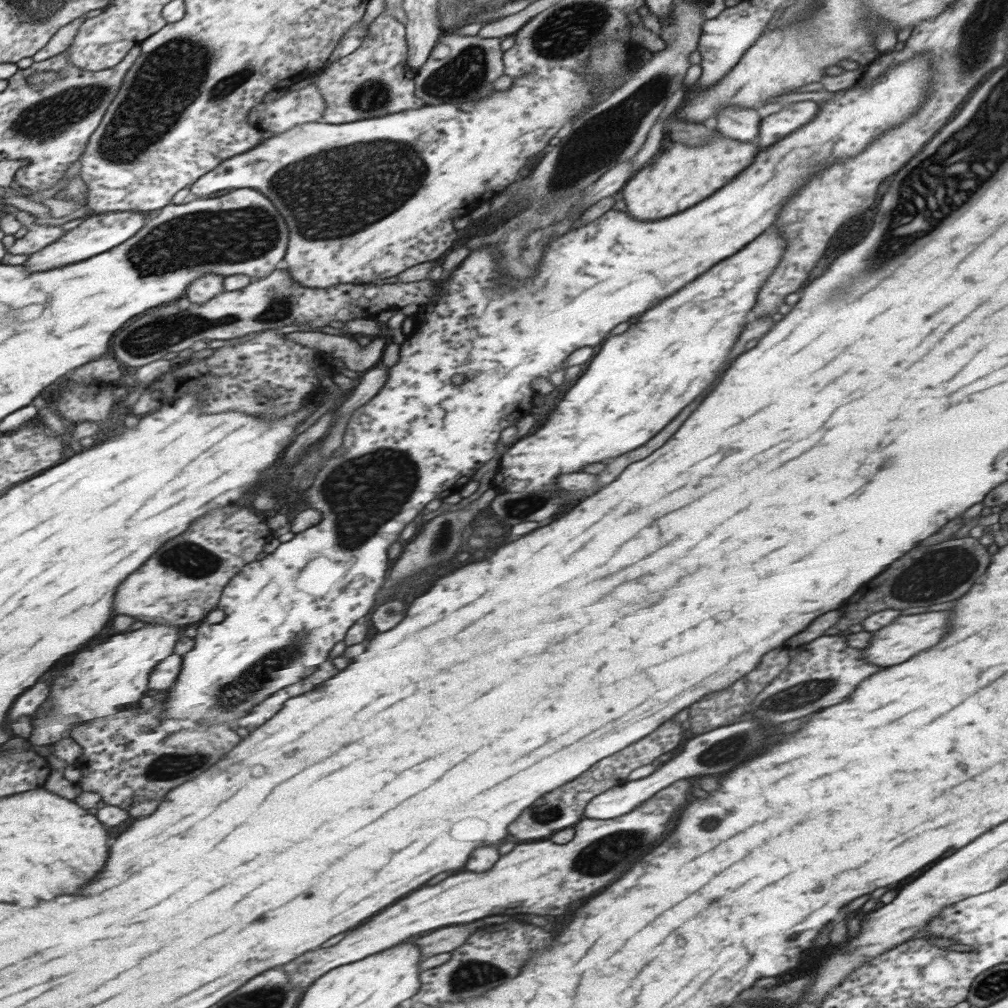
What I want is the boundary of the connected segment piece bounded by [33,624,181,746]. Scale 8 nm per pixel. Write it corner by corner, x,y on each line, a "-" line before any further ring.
149,624
141,630
117,634
109,642
97,644
93,648
83,648
81,652
77,652
69,660
71,664
67,662
65,668
57,672
49,700
41,706
37,718
33,716
33,742
43,746
71,738
73,726
89,722
93,718
109,716
109,706
111,714
115,714
125,710
125,704
139,702
149,690
149,676
153,668
173,654
179,634
181,628

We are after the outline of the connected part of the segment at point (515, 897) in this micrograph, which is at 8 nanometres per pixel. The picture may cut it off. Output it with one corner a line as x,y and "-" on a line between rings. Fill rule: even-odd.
677,780
667,788
655,792
651,798
647,798
627,814
607,820
585,818
581,820
581,824
575,824
575,836
569,844
553,844
549,840
517,844
509,854
503,854
493,864
493,870
477,874
459,872
447,876
443,882
419,888
417,892
413,892
411,898
405,896
405,900
399,900
397,906
391,904
389,908
385,908
385,912
373,916
373,920
367,920
365,924
357,926
357,930
349,932
336,945
307,952
301,960
287,964
285,970
295,982
293,985
307,990
315,980
319,980
329,970
343,967
343,964
356,963
403,942
409,936
427,930
453,924
467,924
483,916
493,916
493,912
517,908
519,904
525,904
523,912
537,908
535,912
541,916
559,916
567,910
567,902
575,902
597,892
599,888
611,884
613,878
619,878
619,874
623,874
631,864
641,860
641,856
645,856
651,850
651,846
657,844
661,828
667,826
675,812
679,812
685,806
687,788
687,780

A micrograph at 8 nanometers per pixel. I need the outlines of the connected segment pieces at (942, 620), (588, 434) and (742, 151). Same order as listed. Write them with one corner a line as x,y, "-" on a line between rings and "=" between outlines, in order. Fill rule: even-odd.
923,612
923,614
909,614
899,616
891,624
883,626
879,632
873,632
871,642
865,648
865,656
869,656
869,664
877,666
893,666
899,664
919,650
925,650
941,640
947,628
947,612
=
775,230
765,232
765,236
761,236
761,240
753,240
753,244
745,248
745,252
737,252
737,256
721,260
717,268
709,268
705,276
697,276
693,284
687,284
685,288
681,288
681,292
669,296
669,300
661,300
661,304
649,308
649,312
645,312
645,316
641,316
635,326
625,330
625,334
605,340
599,352
591,358
585,372
557,402
555,414
551,412
535,434
517,440
501,456
499,470
493,476
495,480
491,482
493,488
497,488
499,492
555,492
559,490
555,484
557,476
579,472
579,466
595,464
631,452
633,448
645,444
651,436
655,436
655,432
659,432
673,416
677,416
679,410
683,410
693,398
697,398
721,372
727,350
735,342
741,324
745,322
745,316
755,302
759,286
779,262
783,246
785,242
=
717,136
711,144
695,148
671,144
653,160
653,164
641,168
624,184
620,193
625,202
625,212
629,212
629,216
637,216
637,220
659,220
691,208
693,204
705,200
721,186
731,182
743,168
751,166
759,152
755,146
751,142
745,144
741,140
729,140
723,136
-
653,176
657,178
657,182
651,180

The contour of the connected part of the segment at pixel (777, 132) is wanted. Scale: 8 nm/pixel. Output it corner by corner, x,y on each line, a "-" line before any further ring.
795,102
775,114
765,116
759,122
759,140
757,146
771,146
783,136
791,134
799,126
813,120
817,106
813,102

